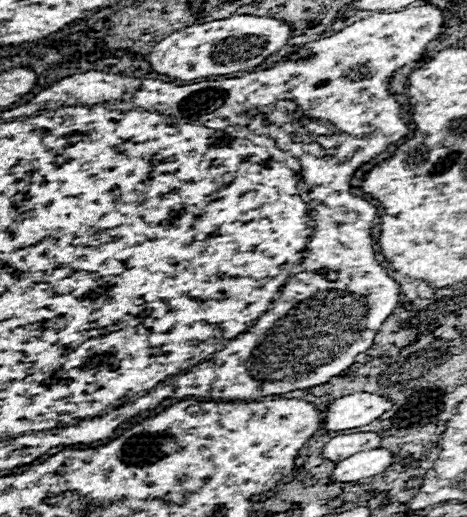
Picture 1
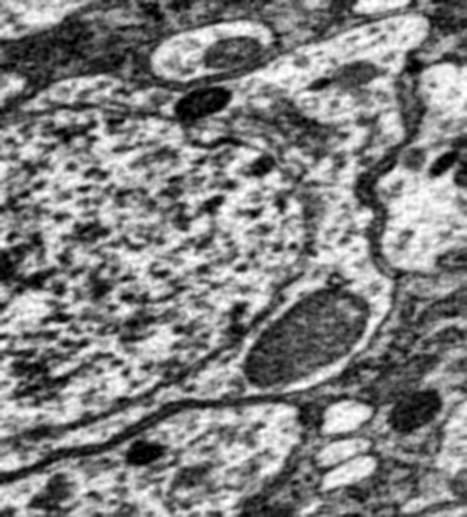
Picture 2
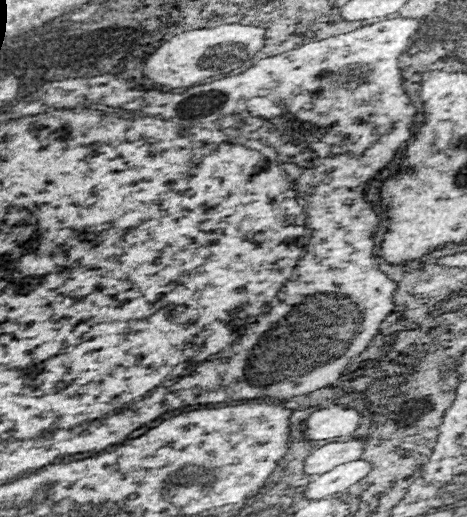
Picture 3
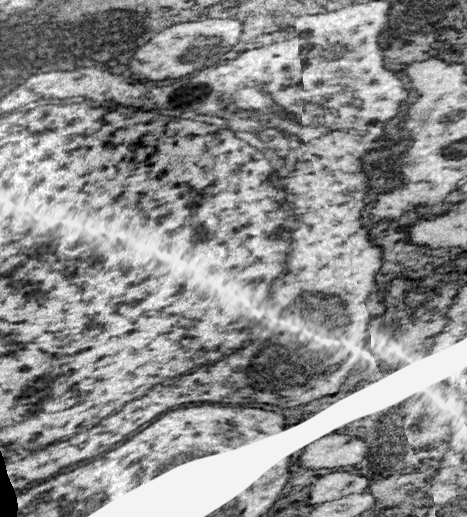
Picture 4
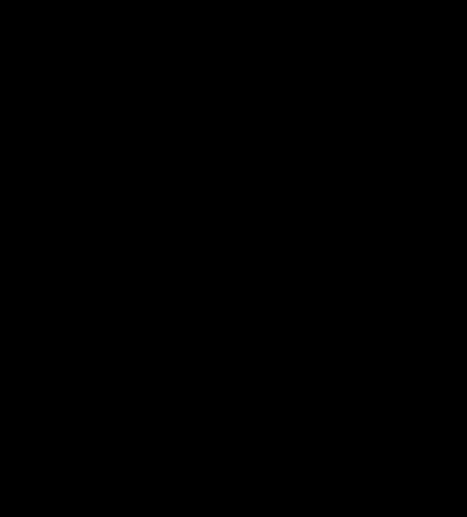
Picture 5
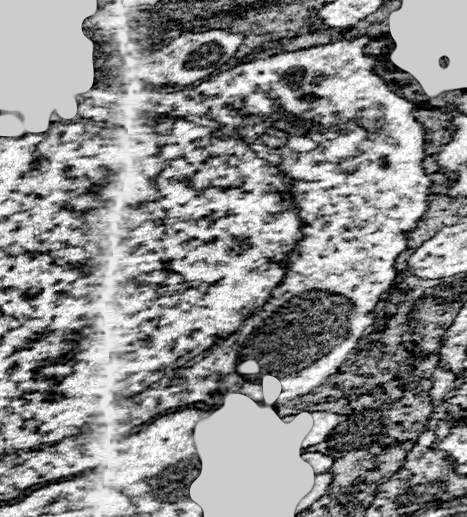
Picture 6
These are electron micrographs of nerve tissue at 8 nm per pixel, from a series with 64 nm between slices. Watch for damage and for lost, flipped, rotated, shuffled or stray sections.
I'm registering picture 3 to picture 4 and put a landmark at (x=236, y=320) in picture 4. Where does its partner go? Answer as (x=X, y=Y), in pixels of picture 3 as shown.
(x=229, y=318)

